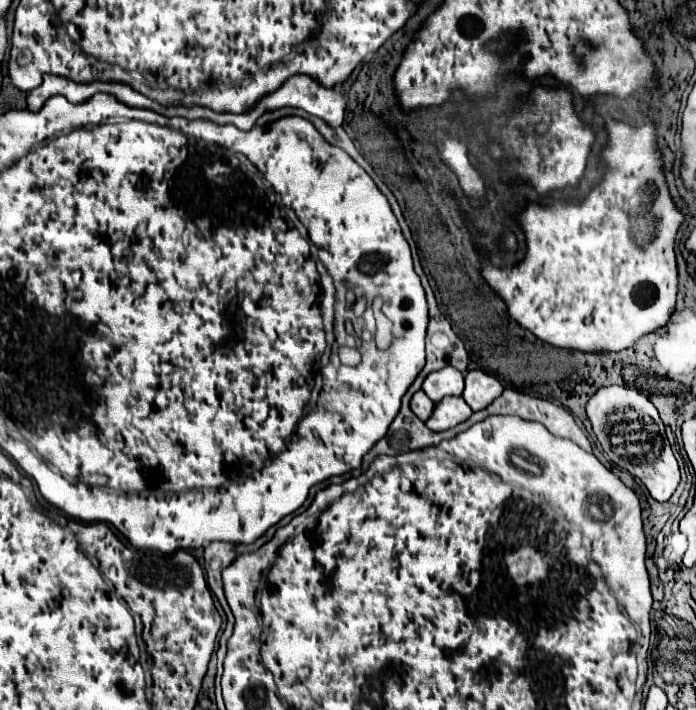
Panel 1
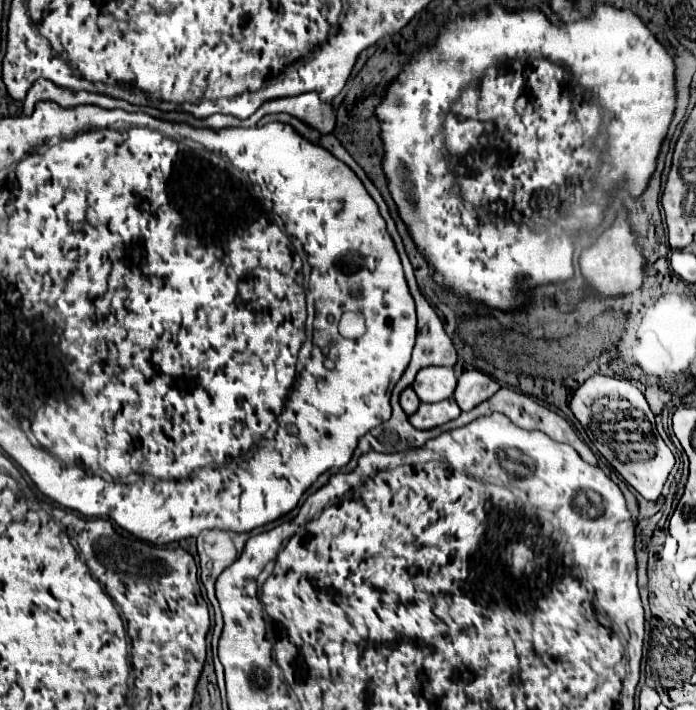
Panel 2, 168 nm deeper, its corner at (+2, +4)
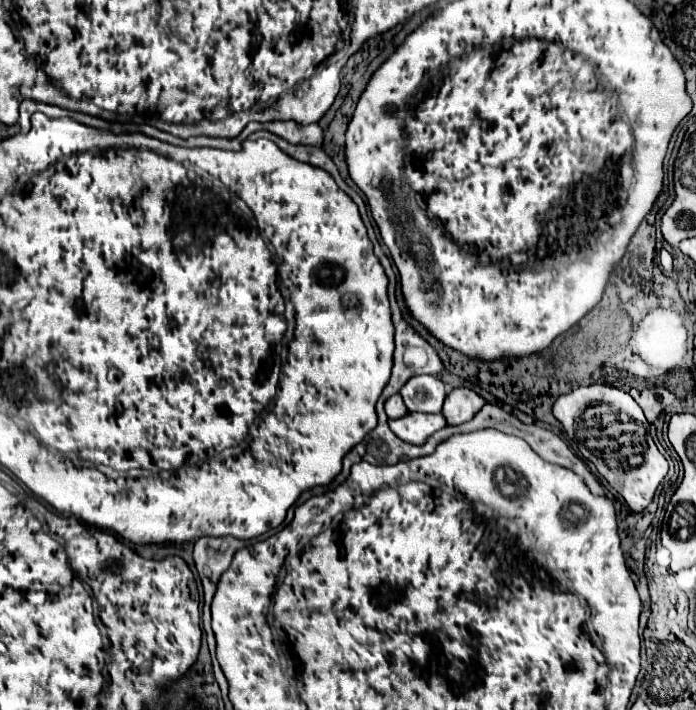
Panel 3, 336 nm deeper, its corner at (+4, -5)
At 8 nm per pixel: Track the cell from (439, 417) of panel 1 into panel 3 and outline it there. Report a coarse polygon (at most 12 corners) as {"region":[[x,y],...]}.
{"region":[[409,412],[389,420],[409,444],[423,444],[447,426],[443,414]]}

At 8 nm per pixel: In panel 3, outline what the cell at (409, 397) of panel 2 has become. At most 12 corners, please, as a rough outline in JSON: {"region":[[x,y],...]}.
{"region":[[399,394],[385,402],[389,418],[403,418],[407,410]]}

